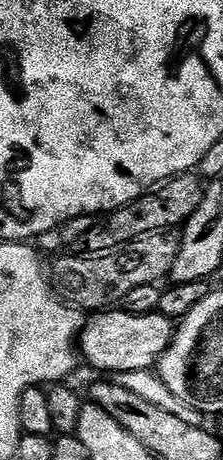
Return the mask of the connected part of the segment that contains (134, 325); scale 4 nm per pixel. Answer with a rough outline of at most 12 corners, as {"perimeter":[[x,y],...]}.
{"perimeter":[[101,311],[79,353],[105,375],[152,370],[175,328],[158,312]]}

